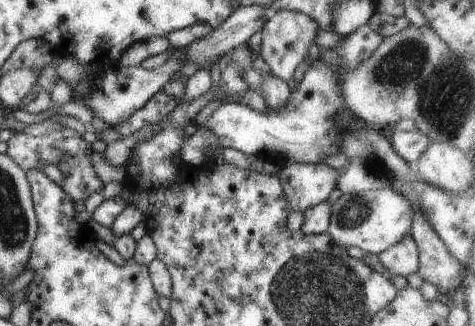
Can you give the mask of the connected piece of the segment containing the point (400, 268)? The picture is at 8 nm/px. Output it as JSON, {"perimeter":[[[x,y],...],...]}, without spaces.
{"perimeter":[[[410,233],[402,237],[400,243],[388,247],[378,255],[389,274],[408,277],[410,273],[418,272],[418,249]]]}

